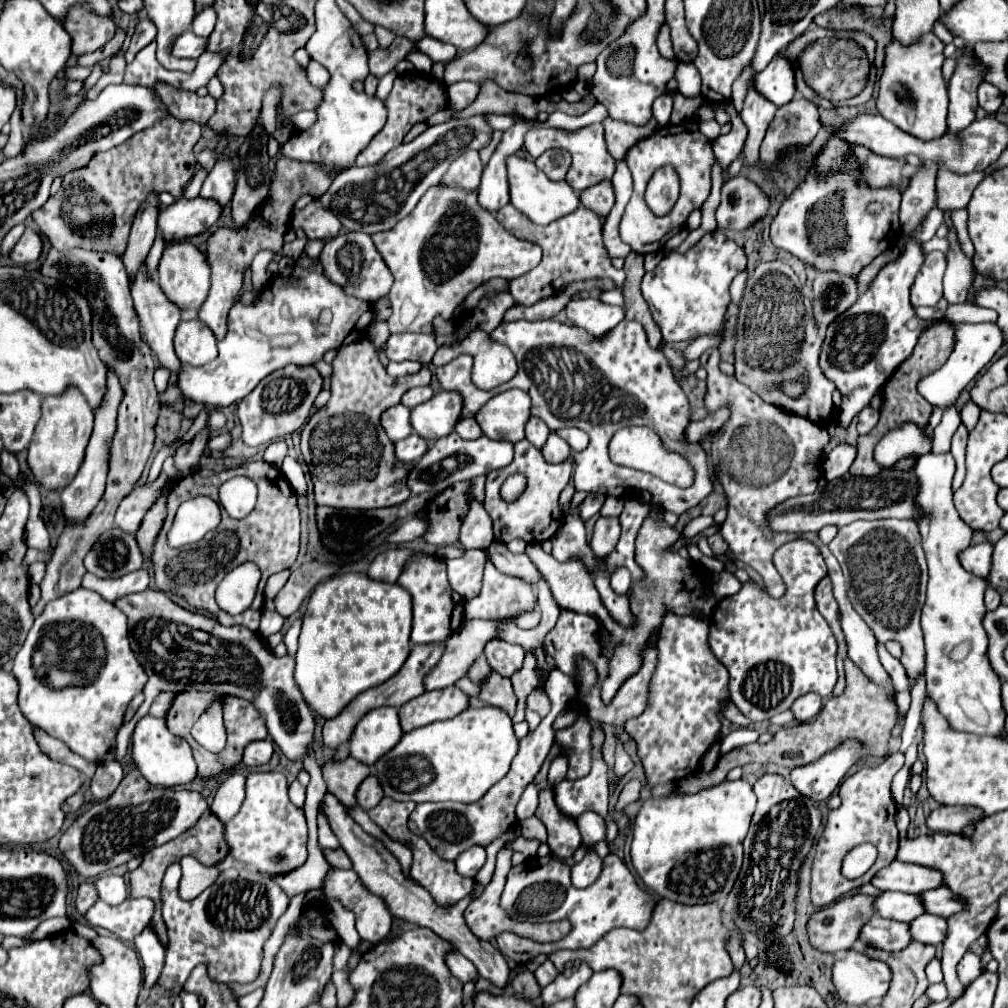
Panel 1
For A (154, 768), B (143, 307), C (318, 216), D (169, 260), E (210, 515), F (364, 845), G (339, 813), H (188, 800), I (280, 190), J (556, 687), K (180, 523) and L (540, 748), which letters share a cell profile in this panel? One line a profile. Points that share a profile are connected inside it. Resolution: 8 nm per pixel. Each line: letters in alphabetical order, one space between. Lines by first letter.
A
B
C
D
E K
F G
H
I
J L

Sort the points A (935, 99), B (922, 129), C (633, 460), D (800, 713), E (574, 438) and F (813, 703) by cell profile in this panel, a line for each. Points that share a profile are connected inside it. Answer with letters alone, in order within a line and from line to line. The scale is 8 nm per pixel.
A B
C
D F
E

